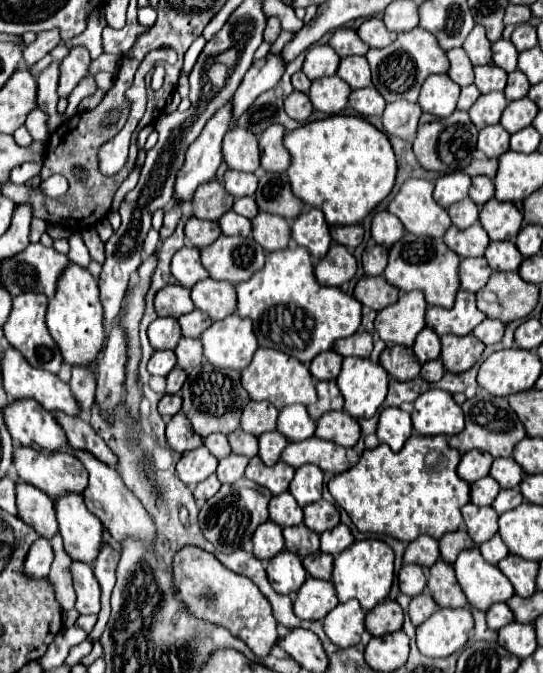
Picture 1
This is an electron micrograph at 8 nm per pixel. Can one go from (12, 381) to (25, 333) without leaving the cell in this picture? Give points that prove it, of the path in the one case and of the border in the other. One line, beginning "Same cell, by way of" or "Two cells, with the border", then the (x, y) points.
Two cells, with the border (6, 345), (16, 347), (33, 367), (57, 374)

